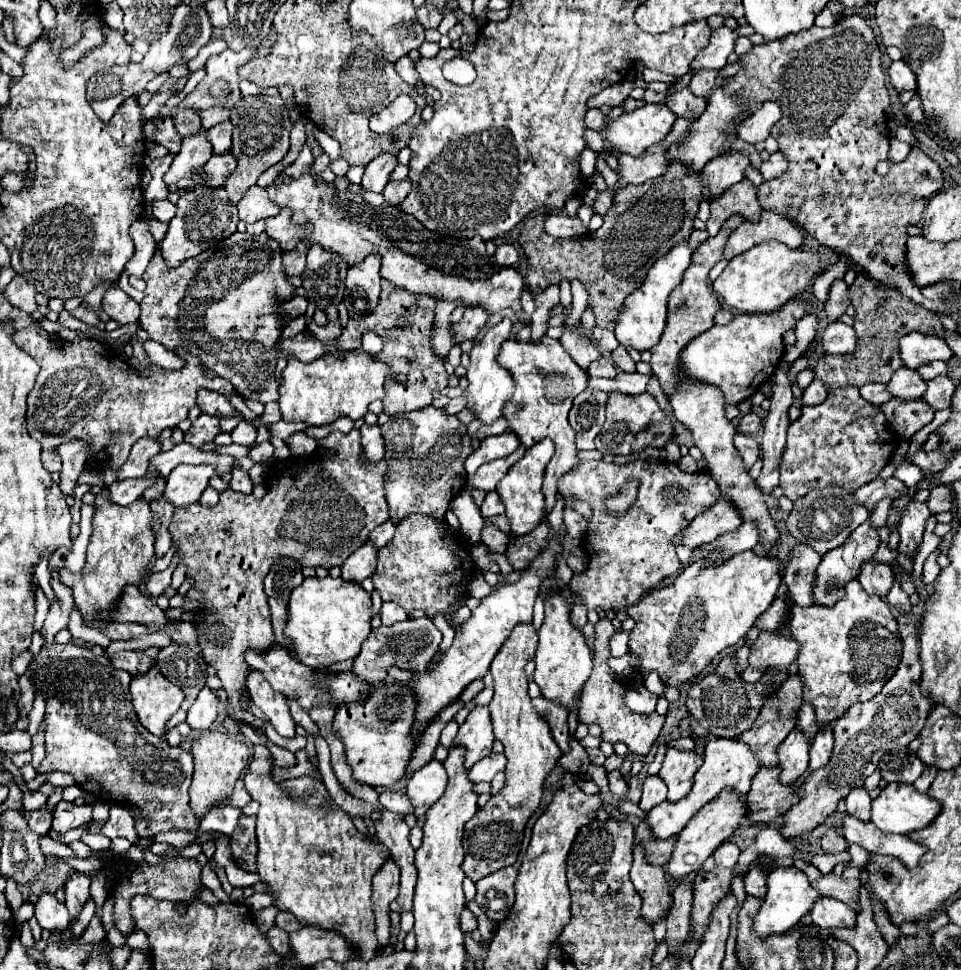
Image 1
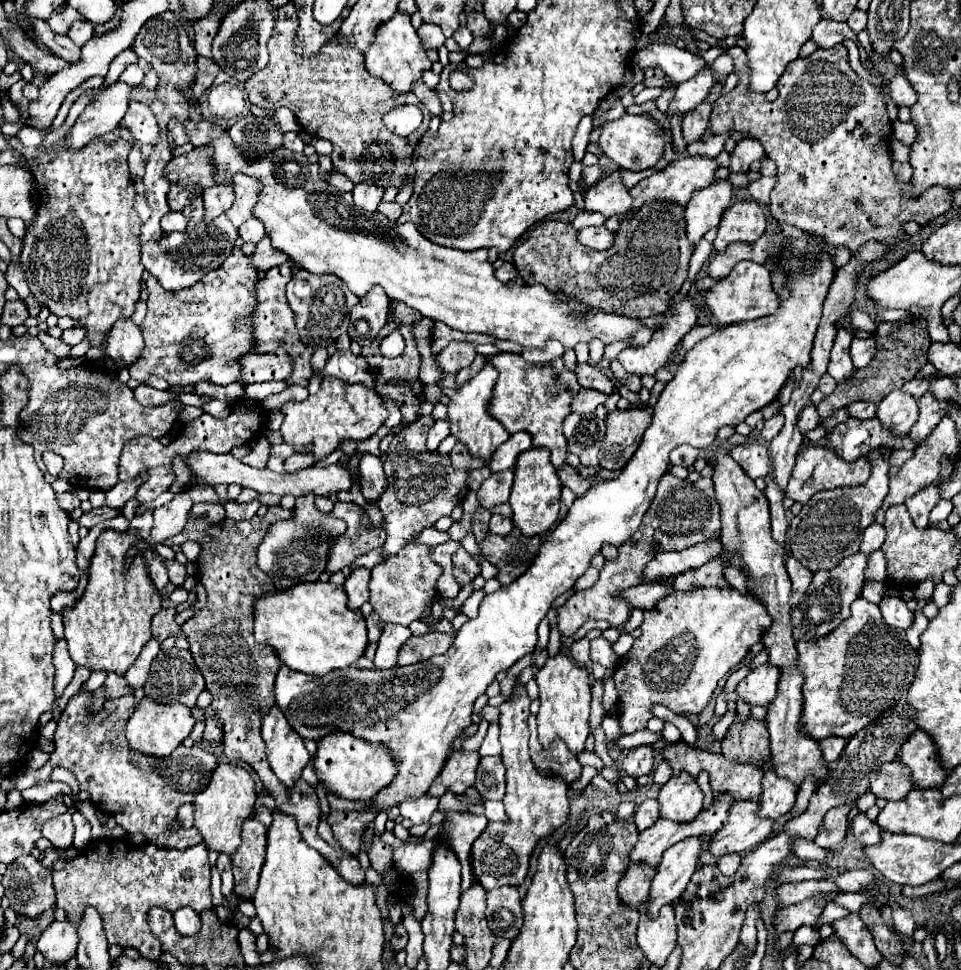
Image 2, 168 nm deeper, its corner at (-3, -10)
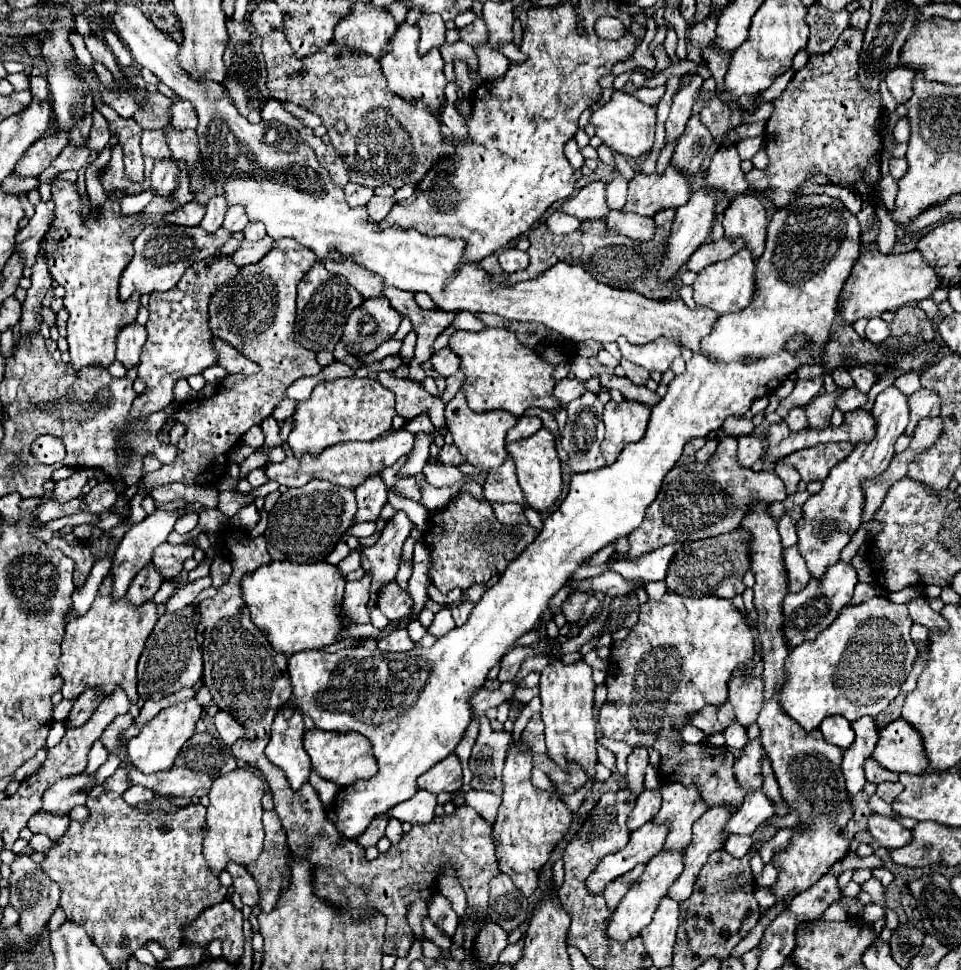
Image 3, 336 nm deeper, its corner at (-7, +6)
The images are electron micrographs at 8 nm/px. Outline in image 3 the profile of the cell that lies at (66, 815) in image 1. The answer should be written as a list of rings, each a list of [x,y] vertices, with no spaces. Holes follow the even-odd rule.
[[[37,812],[27,822],[27,828],[33,834],[45,834],[51,840],[59,840],[65,834],[67,824],[69,824],[69,816],[53,816],[53,814],[47,814],[47,812]]]

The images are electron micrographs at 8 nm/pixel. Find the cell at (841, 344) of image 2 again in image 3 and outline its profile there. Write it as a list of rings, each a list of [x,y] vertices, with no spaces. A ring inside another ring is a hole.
[[[853,366],[853,368],[849,370],[849,374],[853,376],[855,386],[857,386],[863,394],[867,394],[867,392],[871,390],[871,386],[879,382],[879,374],[875,374],[875,372],[873,372],[871,368],[867,368],[867,366]]]

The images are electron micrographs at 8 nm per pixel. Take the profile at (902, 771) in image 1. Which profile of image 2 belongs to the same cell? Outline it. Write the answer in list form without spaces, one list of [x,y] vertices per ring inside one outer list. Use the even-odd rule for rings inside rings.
[[[899,760],[881,764],[879,774],[871,780],[871,792],[877,798],[885,798],[885,800],[899,800],[911,788],[913,788],[911,770]]]

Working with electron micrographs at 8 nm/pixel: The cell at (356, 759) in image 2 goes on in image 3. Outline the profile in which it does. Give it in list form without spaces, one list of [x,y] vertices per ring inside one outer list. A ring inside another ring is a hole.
[[[319,728],[305,730],[303,746],[305,746],[305,752],[311,756],[313,770],[323,780],[335,782],[341,788],[351,786],[357,780],[367,780],[377,774],[377,764],[375,764],[375,758],[371,756],[371,744],[363,736],[357,736],[355,732],[339,734],[339,732],[325,732]]]

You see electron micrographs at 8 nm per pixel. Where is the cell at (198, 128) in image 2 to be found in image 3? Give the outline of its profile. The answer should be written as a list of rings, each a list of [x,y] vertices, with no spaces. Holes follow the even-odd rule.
[[[175,100],[169,112],[171,112],[171,124],[177,130],[187,130],[187,128],[195,130],[197,128],[197,114],[187,100]]]

